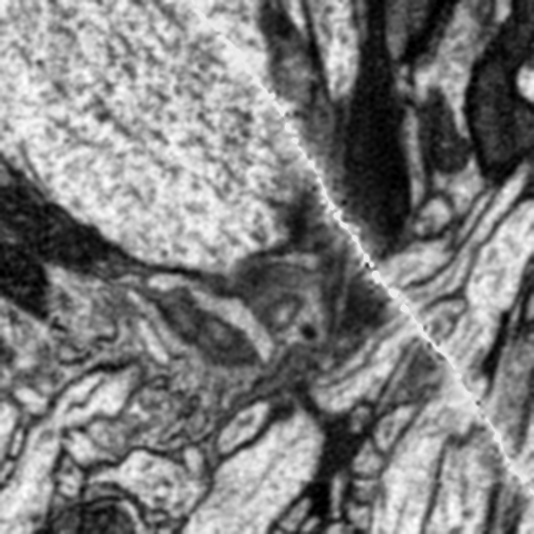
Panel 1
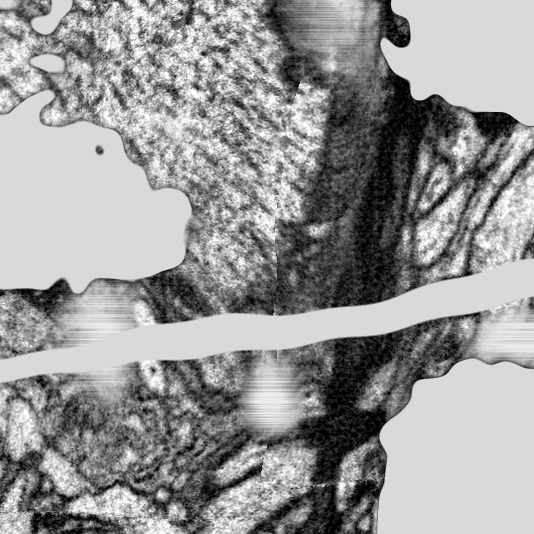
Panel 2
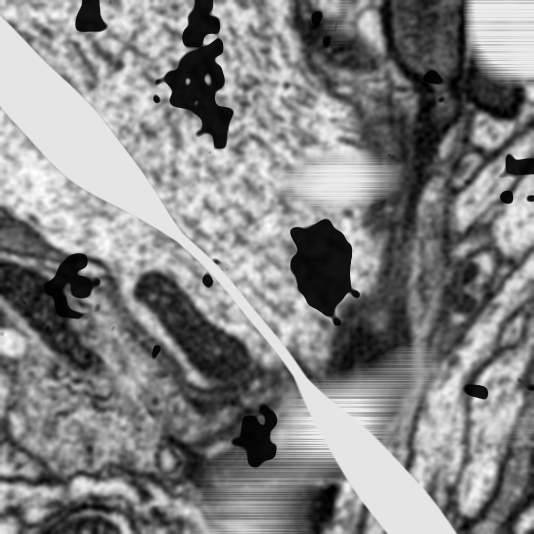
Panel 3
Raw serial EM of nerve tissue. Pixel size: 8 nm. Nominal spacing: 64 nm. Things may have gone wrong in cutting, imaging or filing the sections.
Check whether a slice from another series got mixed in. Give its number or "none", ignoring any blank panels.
none

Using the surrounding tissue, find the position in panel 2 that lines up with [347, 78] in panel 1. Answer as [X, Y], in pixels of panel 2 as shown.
[356, 46]

